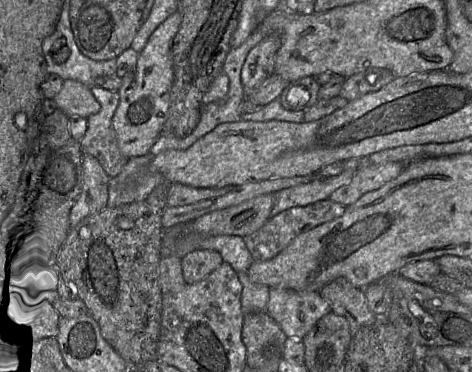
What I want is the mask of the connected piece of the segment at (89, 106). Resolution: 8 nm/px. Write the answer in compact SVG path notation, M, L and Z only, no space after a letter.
M65 80L61 90L53 98L57 109L68 118L85 118L96 114L100 105L91 93L90 87L75 80Z

